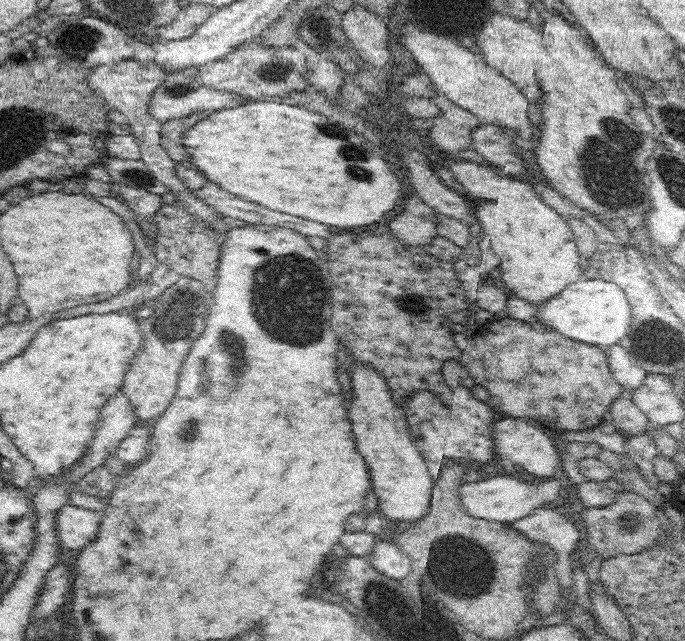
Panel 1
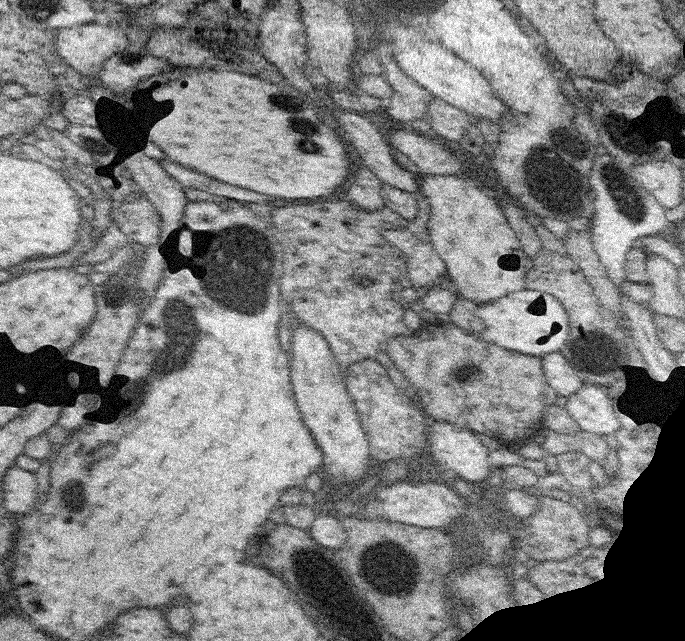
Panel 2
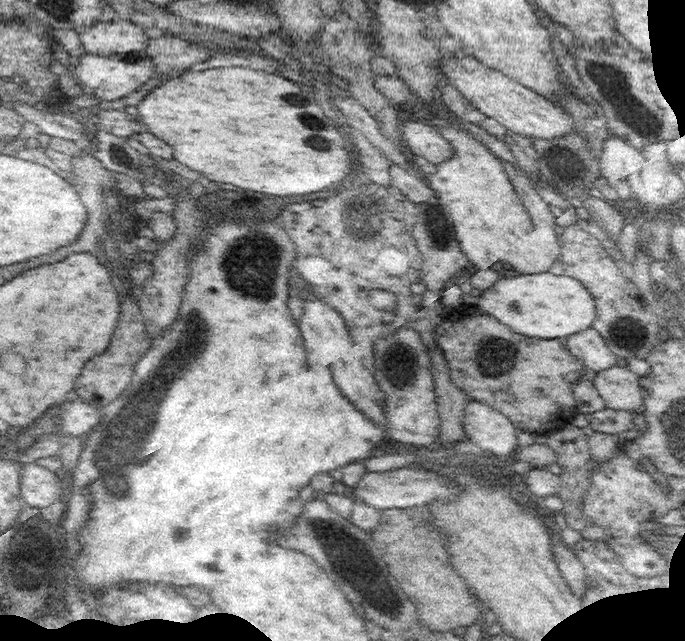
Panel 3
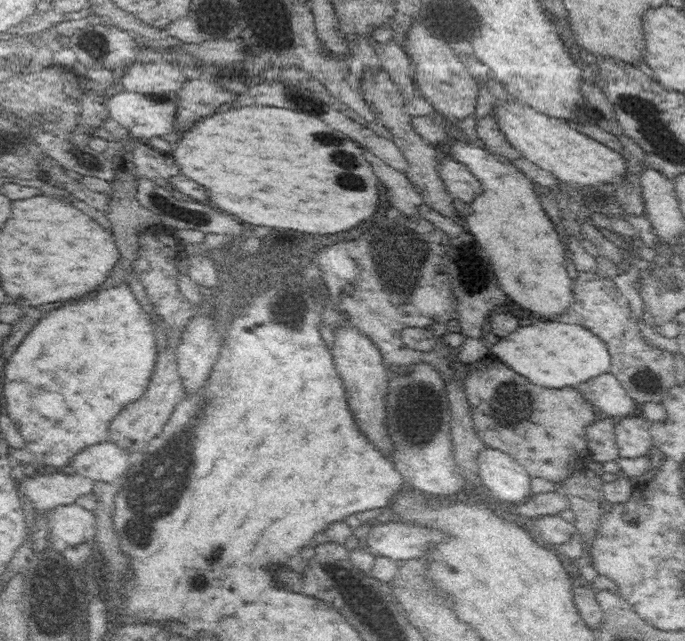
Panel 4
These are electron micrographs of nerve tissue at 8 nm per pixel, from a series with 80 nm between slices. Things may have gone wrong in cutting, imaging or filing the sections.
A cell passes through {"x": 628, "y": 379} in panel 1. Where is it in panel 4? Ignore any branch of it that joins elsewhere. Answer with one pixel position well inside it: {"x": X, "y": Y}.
{"x": 607, "y": 392}

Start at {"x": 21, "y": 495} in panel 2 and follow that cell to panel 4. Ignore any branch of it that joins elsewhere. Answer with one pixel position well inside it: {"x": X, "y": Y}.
{"x": 76, "y": 526}

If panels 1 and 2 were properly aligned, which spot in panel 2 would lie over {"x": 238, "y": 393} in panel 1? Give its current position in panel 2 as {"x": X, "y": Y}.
{"x": 184, "y": 361}

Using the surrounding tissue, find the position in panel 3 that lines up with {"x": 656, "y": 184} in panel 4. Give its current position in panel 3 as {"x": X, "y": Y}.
{"x": 620, "y": 146}

